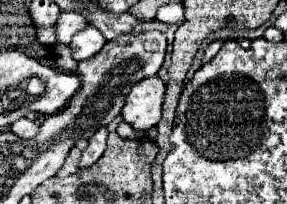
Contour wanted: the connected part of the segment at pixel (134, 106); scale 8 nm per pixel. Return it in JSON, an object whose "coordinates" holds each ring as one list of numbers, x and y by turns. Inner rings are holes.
{"coordinates":[[158,76,136,82,122,108,124,122,128,122,134,130,150,130,156,126,162,116,164,90,166,86]]}

